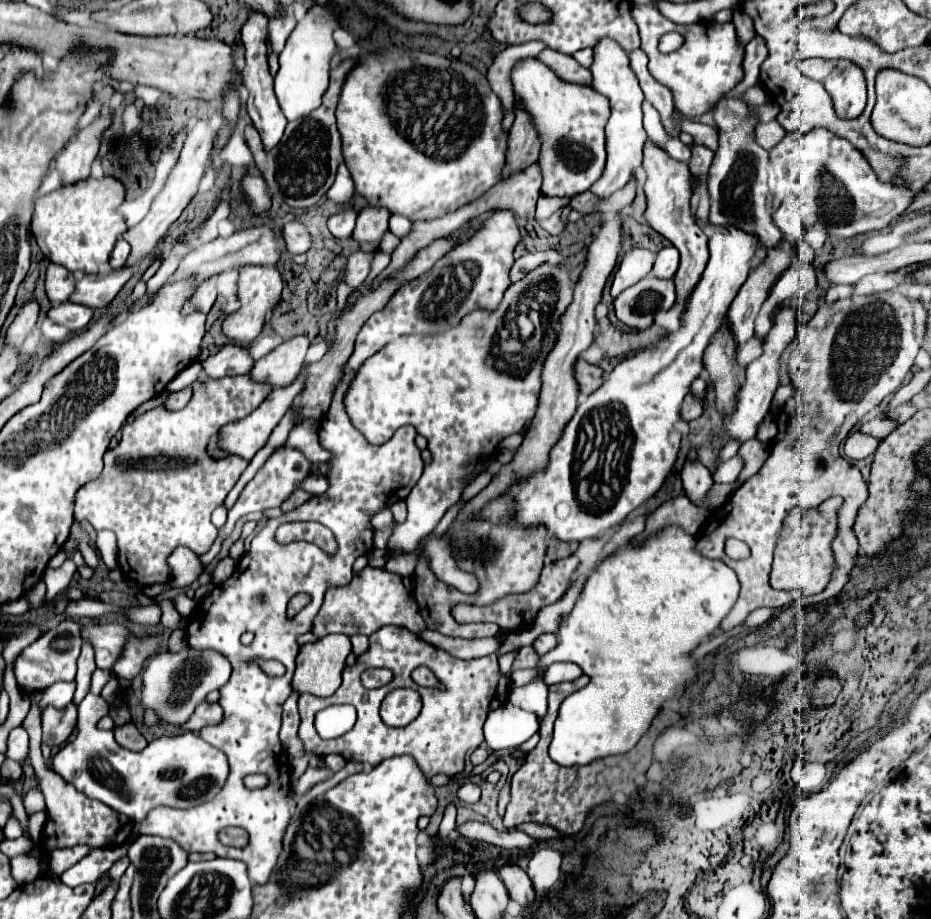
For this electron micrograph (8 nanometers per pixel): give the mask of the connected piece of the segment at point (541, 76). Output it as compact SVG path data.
M536 58L516 62L512 68L514 96L532 114L538 132L542 134L542 194L544 196L576 196L590 190L604 172L606 140L604 126L610 116L608 98L594 88L562 82L548 66Z

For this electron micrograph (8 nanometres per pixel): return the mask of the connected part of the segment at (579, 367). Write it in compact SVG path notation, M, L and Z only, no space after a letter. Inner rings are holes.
M582 358L576 362L576 380L582 396L590 396L594 390L602 386L602 368L584 362Z

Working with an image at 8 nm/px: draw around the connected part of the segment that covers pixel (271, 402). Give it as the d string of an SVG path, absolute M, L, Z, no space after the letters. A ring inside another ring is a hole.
M302 372L302 376L300 376L298 380L294 380L292 384L272 388L272 394L268 394L266 400L264 400L252 414L248 414L246 418L242 418L242 420L238 420L238 422L226 424L226 426L220 430L220 448L228 450L230 454L236 454L236 456L242 456L242 458L246 458L246 460L252 460L252 456L266 444L270 432L274 430L274 426L278 424L278 420L282 418L282 414L292 406L294 398L302 394L302 390L304 390L304 380L306 380L306 374Z

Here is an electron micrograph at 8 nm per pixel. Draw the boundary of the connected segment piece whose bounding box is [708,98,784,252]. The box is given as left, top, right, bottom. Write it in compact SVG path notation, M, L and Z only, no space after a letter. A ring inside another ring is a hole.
M740 98L718 102L714 120L720 130L720 148L714 154L708 178L708 190L712 196L710 222L714 226L736 226L744 232L750 232L756 236L758 248L764 252L776 248L784 240L784 234L772 220L774 196L766 184L768 152L752 140L756 120L748 118L748 106Z

